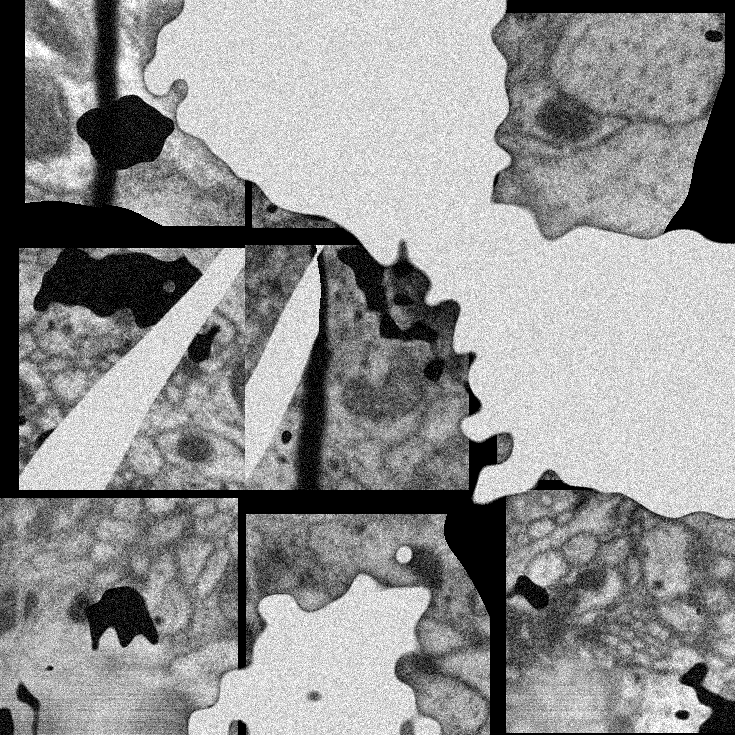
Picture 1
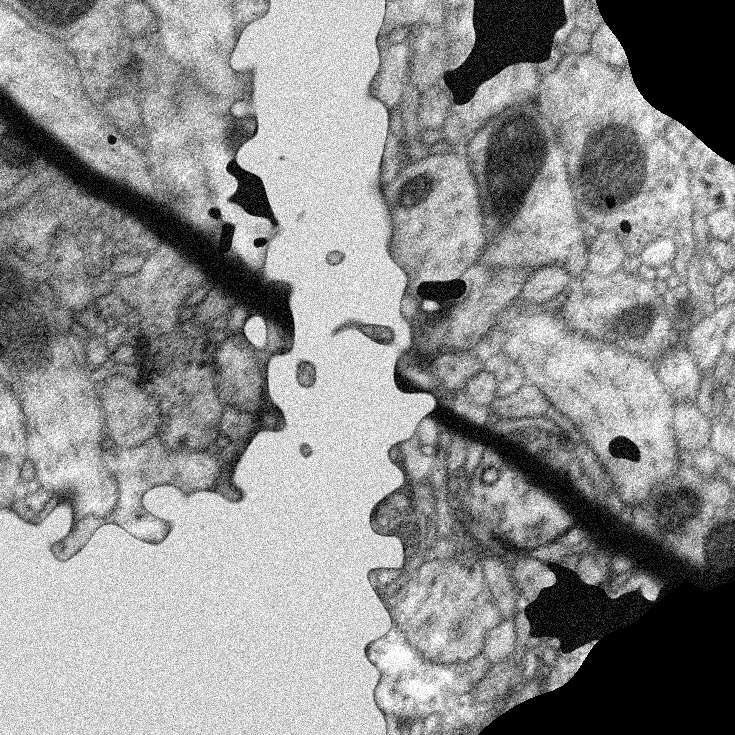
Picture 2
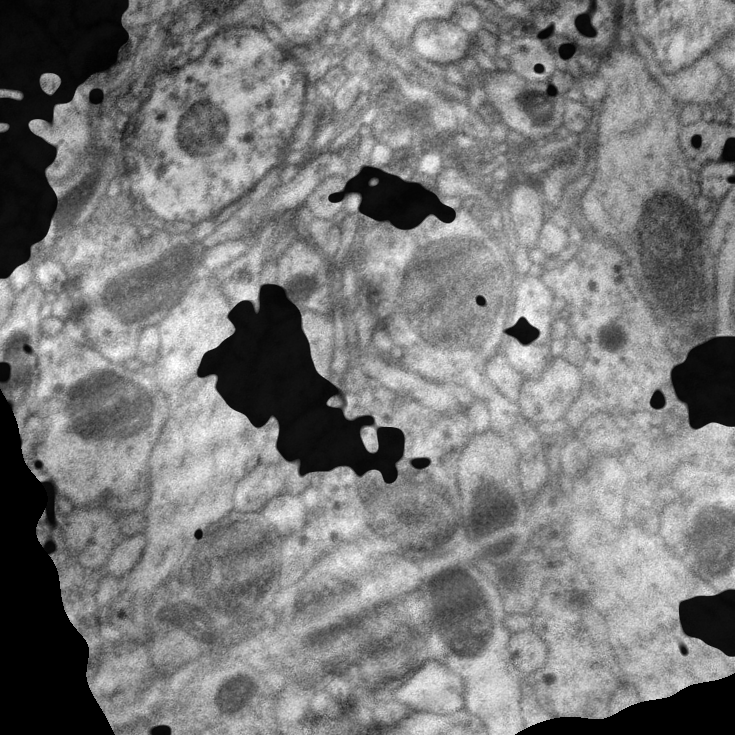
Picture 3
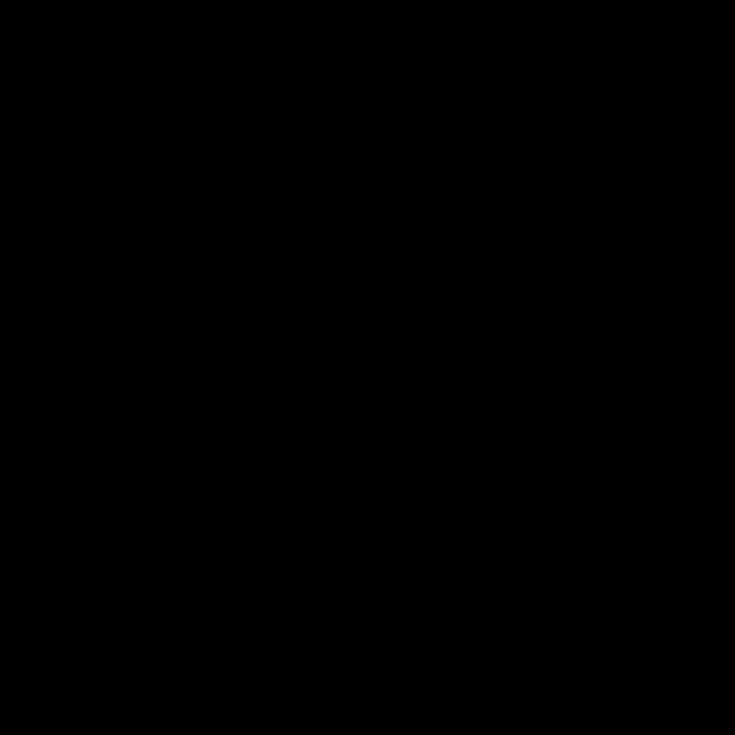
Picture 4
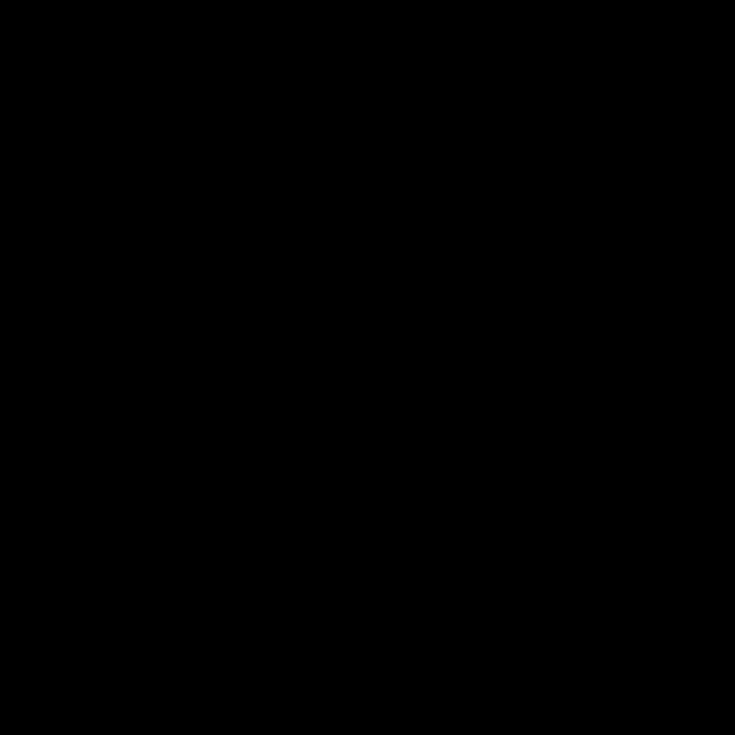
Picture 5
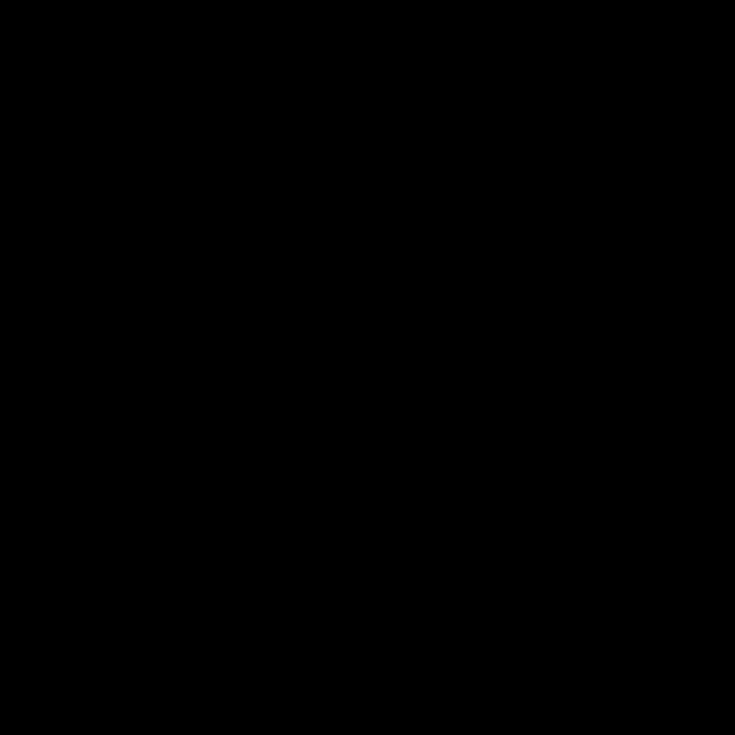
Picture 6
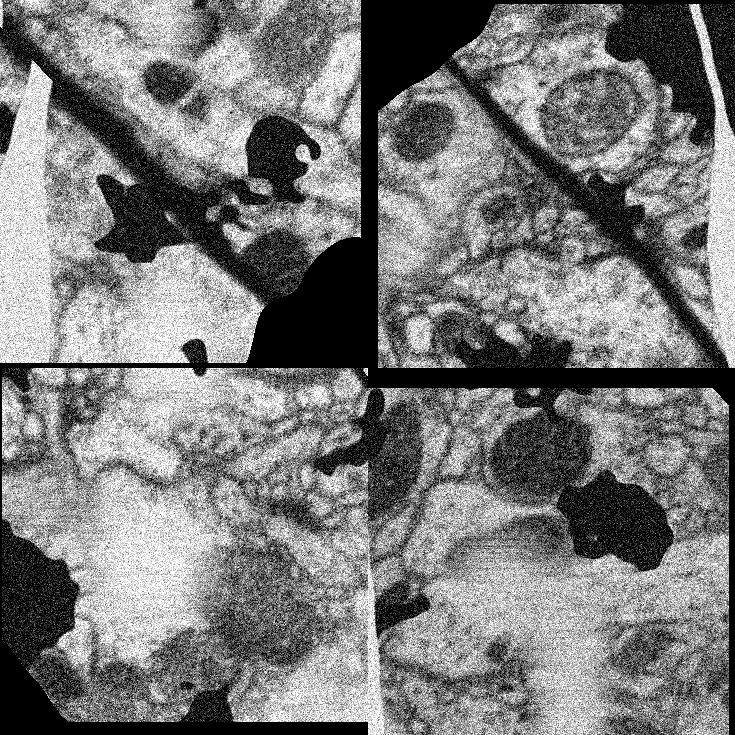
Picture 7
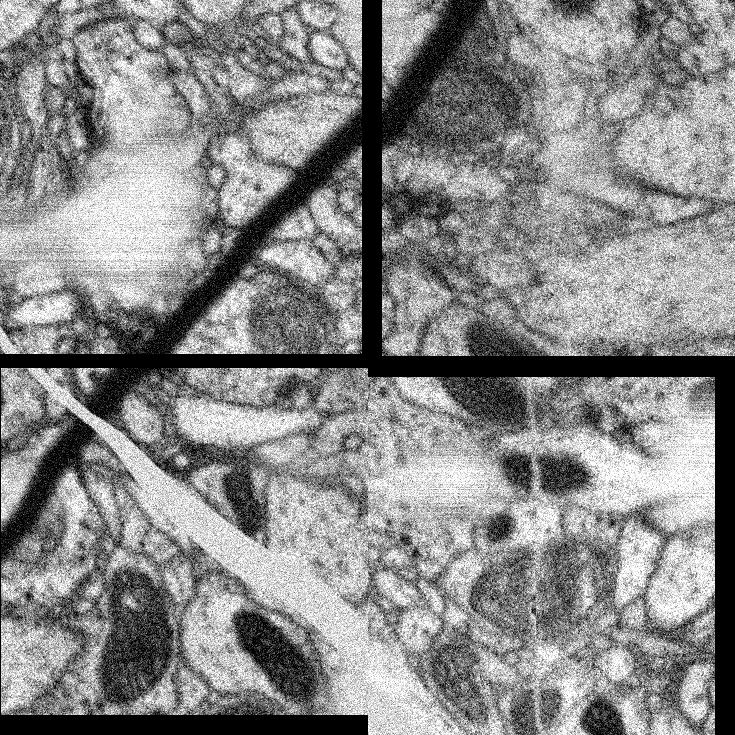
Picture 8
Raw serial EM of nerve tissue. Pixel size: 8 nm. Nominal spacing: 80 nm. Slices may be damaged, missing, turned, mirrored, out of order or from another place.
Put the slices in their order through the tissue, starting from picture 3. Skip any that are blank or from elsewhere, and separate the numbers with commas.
3, 1, 8, 7, 2

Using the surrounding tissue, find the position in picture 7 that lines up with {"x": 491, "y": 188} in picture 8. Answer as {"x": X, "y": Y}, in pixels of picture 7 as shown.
{"x": 339, "y": 570}

